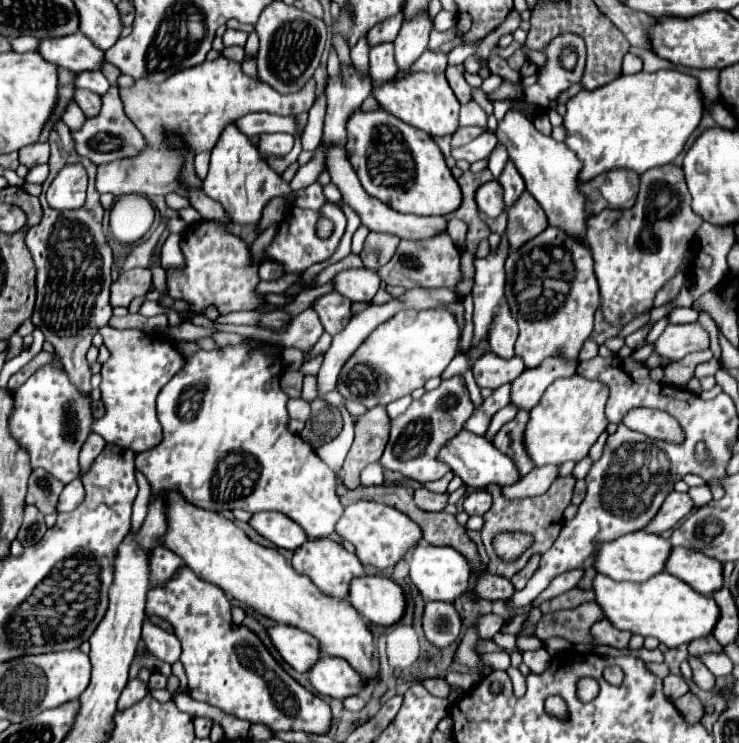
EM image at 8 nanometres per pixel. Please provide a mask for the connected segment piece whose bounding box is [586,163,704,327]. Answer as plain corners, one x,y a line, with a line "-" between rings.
662,165
648,169
640,177
640,193
630,209
604,209
592,215
586,223
586,241
594,257
594,273
602,295
604,321
614,327
626,327
634,317
648,313
654,307
656,293
676,277
678,271
690,269
686,253
692,249
698,227
704,223
700,215
692,211
692,197
684,181
684,171
678,165

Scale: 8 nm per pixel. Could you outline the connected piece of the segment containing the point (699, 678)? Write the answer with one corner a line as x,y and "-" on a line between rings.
688,655
688,663
694,671
694,681
702,691
714,691
716,689
716,677
708,671
708,667
694,655

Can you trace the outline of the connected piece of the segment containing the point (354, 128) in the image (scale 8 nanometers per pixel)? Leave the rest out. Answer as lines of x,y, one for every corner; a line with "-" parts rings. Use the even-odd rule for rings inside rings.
356,111
348,123
348,159
368,195
380,199
394,211
410,215
448,215
462,205
462,191
452,177
442,151
430,135
414,129
388,111

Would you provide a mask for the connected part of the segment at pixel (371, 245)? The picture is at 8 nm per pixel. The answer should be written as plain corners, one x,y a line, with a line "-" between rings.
372,231
366,237
364,249
360,253
360,259
362,259
364,267
376,271
384,263
388,263
388,259
394,255
398,243
400,243
400,239
394,237
394,235
382,235
382,233
374,233

